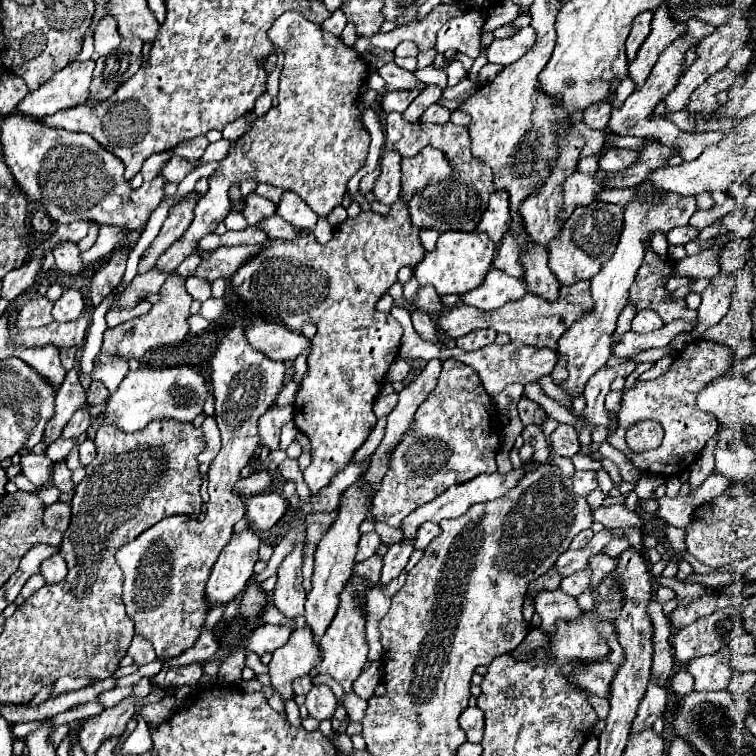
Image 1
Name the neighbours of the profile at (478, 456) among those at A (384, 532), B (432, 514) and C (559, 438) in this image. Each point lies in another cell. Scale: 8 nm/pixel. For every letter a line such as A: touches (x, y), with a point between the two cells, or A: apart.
A: touches (383, 521)
B: touches (443, 492)
C: apart

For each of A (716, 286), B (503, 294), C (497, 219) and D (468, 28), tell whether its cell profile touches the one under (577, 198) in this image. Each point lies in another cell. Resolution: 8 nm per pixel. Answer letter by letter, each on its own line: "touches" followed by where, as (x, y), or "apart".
A: apart
B: apart
C: apart
D: apart

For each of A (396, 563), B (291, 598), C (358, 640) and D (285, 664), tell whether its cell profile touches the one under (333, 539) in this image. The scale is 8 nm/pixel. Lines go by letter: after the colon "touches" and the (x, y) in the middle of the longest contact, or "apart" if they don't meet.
A: apart
B: touches (304, 603)
C: touches (337, 609)
D: touches (311, 634)

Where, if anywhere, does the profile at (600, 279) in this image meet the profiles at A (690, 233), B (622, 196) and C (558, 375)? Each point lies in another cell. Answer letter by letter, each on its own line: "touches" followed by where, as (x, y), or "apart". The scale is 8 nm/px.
A: touches (676, 227)
B: touches (628, 201)
C: touches (565, 368)

